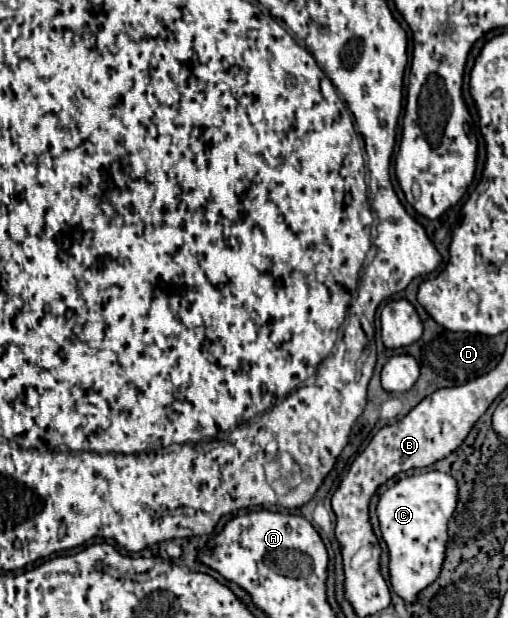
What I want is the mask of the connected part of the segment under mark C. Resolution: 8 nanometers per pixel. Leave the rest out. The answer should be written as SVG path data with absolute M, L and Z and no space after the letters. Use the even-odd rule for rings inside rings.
M427 471L405 477L387 489L377 503L381 533L389 545L391 585L405 601L415 601L417 593L437 579L445 557L447 521L457 505L457 483L451 475Z

